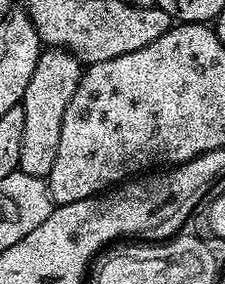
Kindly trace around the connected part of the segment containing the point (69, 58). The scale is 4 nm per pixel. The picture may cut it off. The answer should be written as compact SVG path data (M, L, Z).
M45 47L38 58L38 66L30 78L30 86L24 91L23 106L26 126L22 126L22 158L19 171L44 180L54 170L54 158L58 158L58 137L62 134L62 114L78 90L82 65L73 52L63 48Z

